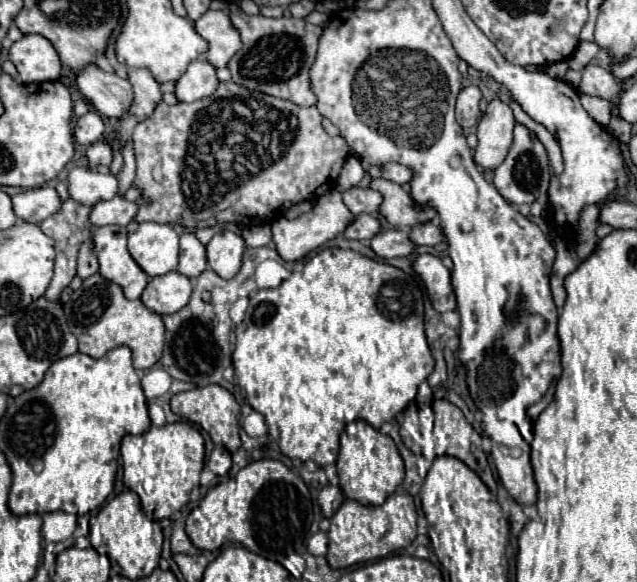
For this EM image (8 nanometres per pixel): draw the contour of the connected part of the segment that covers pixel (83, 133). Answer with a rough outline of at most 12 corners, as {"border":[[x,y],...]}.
{"border":[[87,112],[75,122],[75,140],[89,146],[103,138],[99,112]]}

